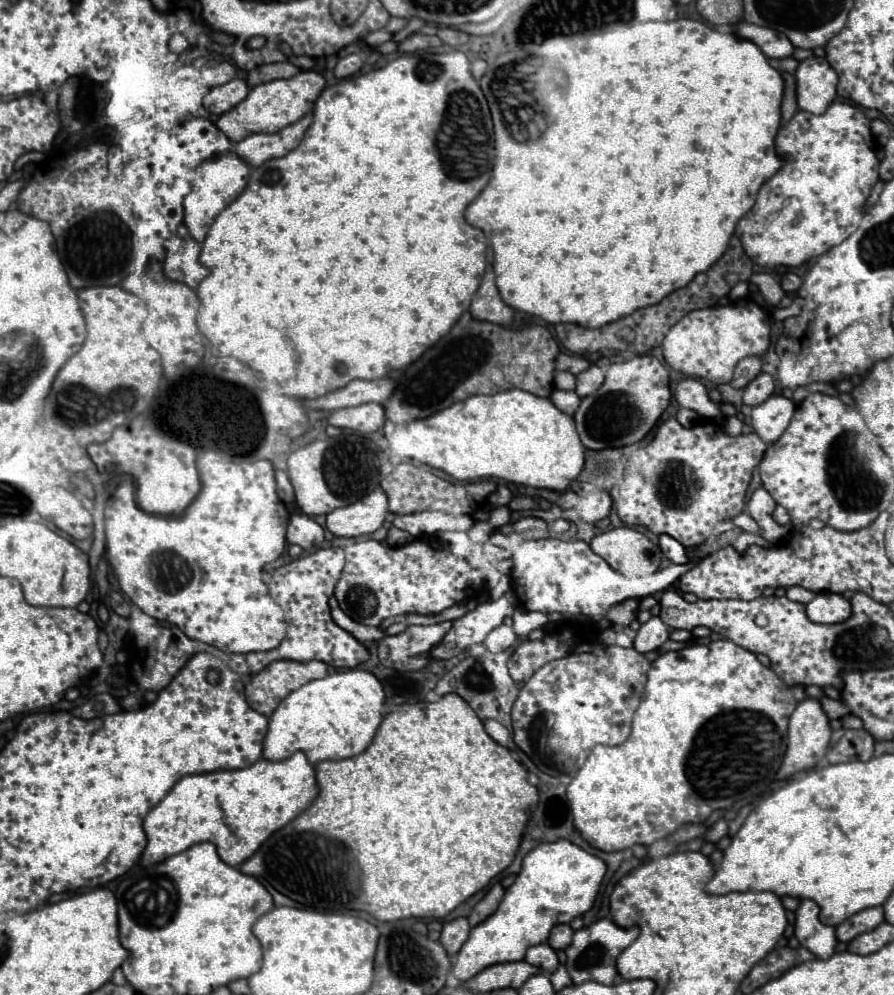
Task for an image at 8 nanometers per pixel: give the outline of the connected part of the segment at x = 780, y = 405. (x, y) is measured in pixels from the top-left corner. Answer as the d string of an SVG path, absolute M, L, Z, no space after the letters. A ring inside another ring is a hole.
M771 395L761 405L755 405L751 411L751 425L755 433L765 441L773 443L787 429L795 411L795 403L783 395Z

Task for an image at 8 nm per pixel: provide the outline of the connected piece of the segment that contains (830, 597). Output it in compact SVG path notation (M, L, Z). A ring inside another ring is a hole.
M817 593L805 607L815 623L841 623L851 615L851 603L837 593Z

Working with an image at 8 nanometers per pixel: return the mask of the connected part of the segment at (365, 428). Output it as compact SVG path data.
M365 403L357 407L337 409L329 415L329 425L339 429L353 429L361 433L373 433L383 427L385 411L379 403Z

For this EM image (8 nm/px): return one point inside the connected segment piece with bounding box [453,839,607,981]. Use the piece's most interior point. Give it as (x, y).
(559, 881)

